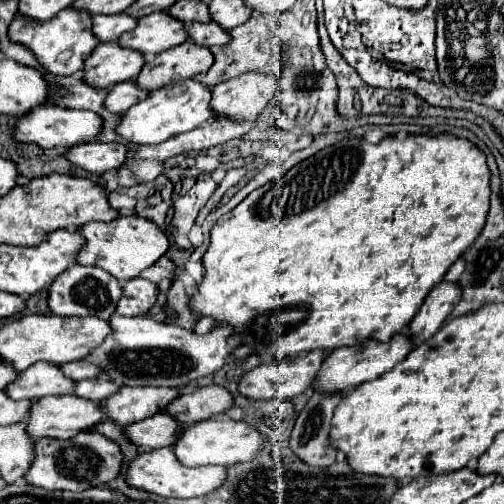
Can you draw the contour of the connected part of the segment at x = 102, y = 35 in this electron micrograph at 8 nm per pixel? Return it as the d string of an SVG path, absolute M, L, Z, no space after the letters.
M111 14L111 16L93 16L93 34L101 40L101 42L111 42L117 40L123 32L133 30L133 26L137 26L137 20L131 18L129 14Z

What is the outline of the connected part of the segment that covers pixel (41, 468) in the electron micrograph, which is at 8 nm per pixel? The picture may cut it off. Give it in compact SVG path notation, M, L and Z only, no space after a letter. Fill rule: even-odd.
M79 432L75 438L59 440L59 438L39 438L35 442L37 458L31 464L25 480L33 486L41 486L45 490L71 490L83 492L87 488L101 488L111 482L123 462L123 452L117 442L105 438L99 432Z

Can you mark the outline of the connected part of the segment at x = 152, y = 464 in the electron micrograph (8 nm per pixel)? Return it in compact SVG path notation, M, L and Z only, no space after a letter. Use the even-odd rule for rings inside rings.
M159 448L143 452L131 462L127 470L127 482L135 488L159 494L163 498L195 498L211 494L213 490L217 490L217 486L221 486L221 482L225 482L225 466L181 466L171 448Z

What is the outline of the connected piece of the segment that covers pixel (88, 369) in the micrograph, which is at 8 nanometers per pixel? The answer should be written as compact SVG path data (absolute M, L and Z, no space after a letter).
M77 360L77 362L69 362L61 366L65 376L73 378L73 380L85 380L85 378L97 378L101 374L101 366L89 362L89 360Z

